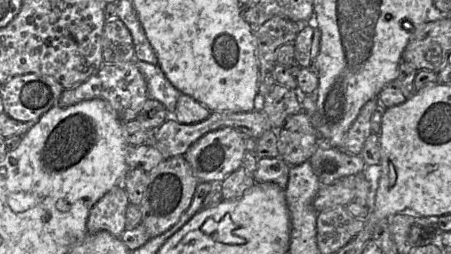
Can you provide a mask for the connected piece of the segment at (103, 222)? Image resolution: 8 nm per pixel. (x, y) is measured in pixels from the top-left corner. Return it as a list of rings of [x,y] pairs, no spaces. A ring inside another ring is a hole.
[[[123,180],[93,205],[87,218],[87,232],[105,230],[121,237],[126,229],[126,209],[129,203]]]

